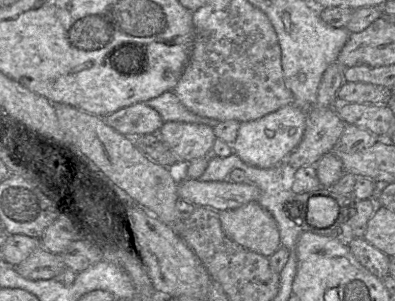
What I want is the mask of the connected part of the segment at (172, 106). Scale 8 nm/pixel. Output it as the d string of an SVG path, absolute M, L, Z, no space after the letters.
M173 91L165 92L160 96L153 98L145 103L156 110L165 122L184 122L206 124L214 128L219 121L207 117L196 115L189 111L174 94Z

